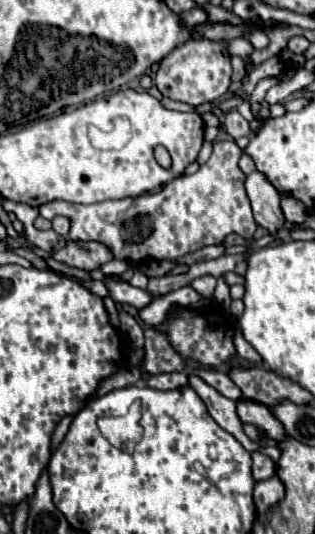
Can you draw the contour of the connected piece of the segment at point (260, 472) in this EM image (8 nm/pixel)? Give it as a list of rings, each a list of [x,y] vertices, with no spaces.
[[[252,452],[252,460],[254,460],[254,464],[252,464],[254,480],[266,480],[276,474],[276,462],[270,456],[266,456],[262,452]]]

